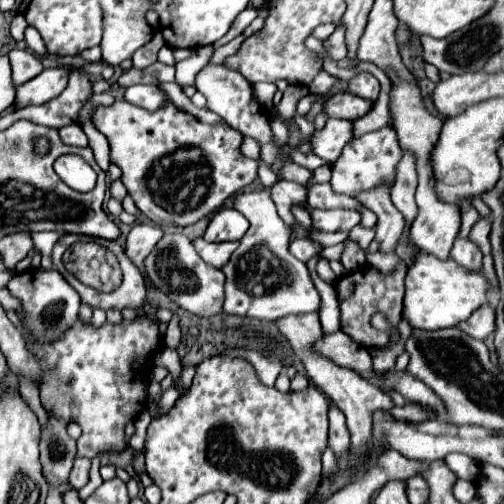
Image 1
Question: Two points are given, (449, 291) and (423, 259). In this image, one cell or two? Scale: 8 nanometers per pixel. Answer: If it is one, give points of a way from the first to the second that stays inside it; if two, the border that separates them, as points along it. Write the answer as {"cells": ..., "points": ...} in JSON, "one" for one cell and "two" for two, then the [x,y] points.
{"cells":"one","points":[[442,275]]}

